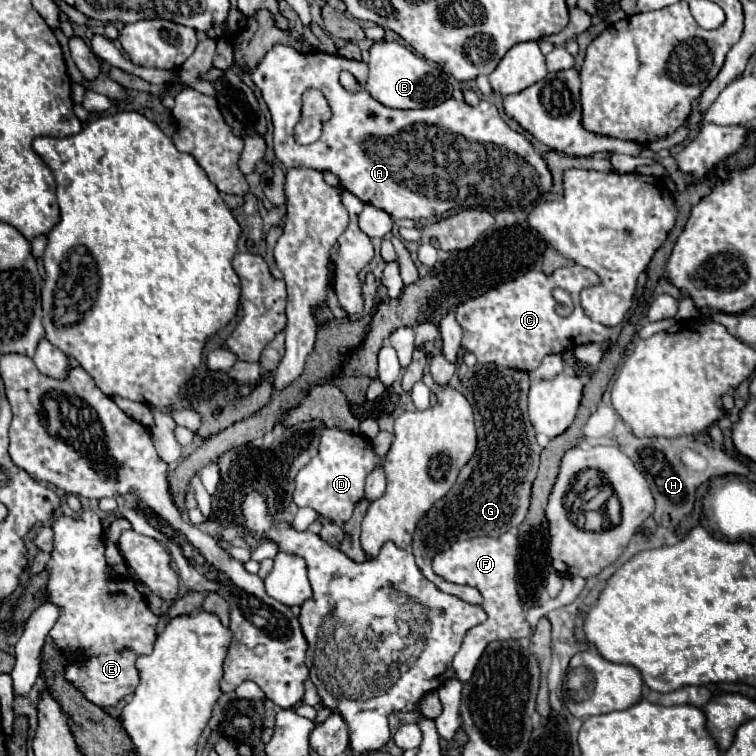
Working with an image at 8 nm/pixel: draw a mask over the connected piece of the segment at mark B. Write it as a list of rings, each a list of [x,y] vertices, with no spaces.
[[[375,41],[369,53],[369,81],[365,89],[383,105],[393,109],[421,109],[451,99],[453,85],[449,83],[447,73],[439,65],[415,55],[409,47],[395,41]]]

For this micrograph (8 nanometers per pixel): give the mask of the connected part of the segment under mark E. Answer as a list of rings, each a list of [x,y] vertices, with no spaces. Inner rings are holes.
[[[83,509],[77,517],[57,515],[51,527],[55,535],[53,535],[51,559],[45,565],[45,571],[49,573],[47,601],[57,605],[61,609],[61,615],[57,623],[53,625],[53,629],[49,631],[49,637],[53,639],[55,649],[67,657],[65,679],[69,679],[69,683],[73,683],[73,687],[77,687],[85,695],[85,699],[89,699],[97,707],[117,705],[121,699],[135,693],[137,689],[139,675],[137,675],[135,661],[137,657],[153,651],[153,639],[157,637],[155,627],[159,617],[151,613],[145,595],[137,591],[137,585],[133,579],[111,577],[105,563],[103,527],[95,511]],[[75,653],[81,653],[81,659],[77,659]]]

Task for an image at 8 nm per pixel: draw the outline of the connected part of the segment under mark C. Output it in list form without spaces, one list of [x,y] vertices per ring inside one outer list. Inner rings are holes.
[[[571,265],[557,269],[553,275],[541,271],[527,271],[513,281],[507,281],[495,289],[485,291],[479,297],[473,297],[455,307],[457,321],[463,329],[463,349],[473,353],[479,363],[495,363],[517,371],[533,371],[545,355],[563,353],[585,343],[603,341],[613,337],[613,329],[587,319],[581,313],[579,293],[585,287],[597,285],[599,277],[581,265]],[[561,287],[571,293],[575,309],[569,317],[559,317],[555,313],[555,299],[551,291]]]

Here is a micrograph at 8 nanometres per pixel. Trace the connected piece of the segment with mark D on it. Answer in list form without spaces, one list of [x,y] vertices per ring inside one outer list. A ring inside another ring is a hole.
[[[323,429],[319,453],[313,457],[295,479],[297,507],[313,507],[323,519],[333,523],[349,521],[357,501],[365,495],[365,477],[379,463],[367,439],[339,429]]]

